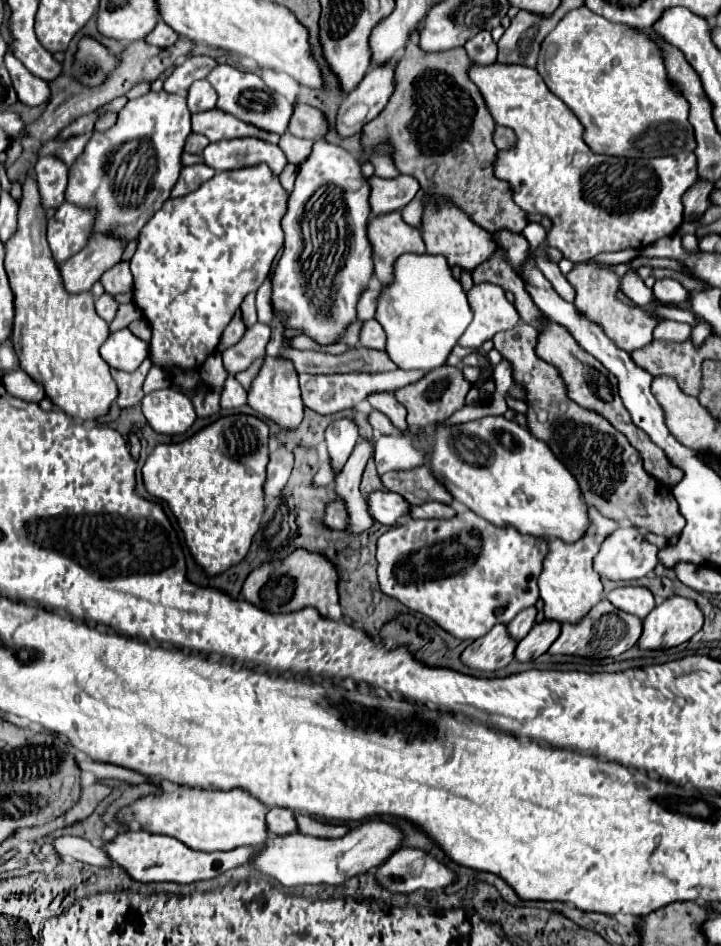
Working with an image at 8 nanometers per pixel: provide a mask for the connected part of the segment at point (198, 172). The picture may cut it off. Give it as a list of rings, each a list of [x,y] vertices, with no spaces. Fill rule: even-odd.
[[[195,164],[195,166],[185,166],[181,170],[181,176],[171,190],[171,198],[181,198],[185,194],[195,192],[201,184],[211,180],[215,176],[215,170],[211,170],[207,164]]]

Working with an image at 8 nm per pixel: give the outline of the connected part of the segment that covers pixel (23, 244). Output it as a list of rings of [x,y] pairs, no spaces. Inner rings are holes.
[[[27,178],[19,204],[19,228],[5,246],[5,272],[15,296],[11,342],[21,370],[43,386],[45,396],[67,416],[89,422],[105,416],[119,396],[109,366],[99,354],[101,344],[107,340],[109,326],[97,316],[91,292],[69,294],[63,288],[59,268],[55,260],[51,260],[45,226],[47,220],[39,204],[37,182],[35,178]]]

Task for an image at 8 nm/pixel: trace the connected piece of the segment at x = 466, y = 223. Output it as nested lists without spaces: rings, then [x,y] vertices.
[[[425,196],[425,214],[423,214],[421,234],[427,244],[429,254],[445,256],[445,260],[449,262],[451,268],[459,266],[461,270],[467,270],[467,272],[473,272],[475,266],[485,262],[495,252],[495,240],[487,230],[473,224],[467,218],[467,214],[463,214],[451,202],[447,202],[443,206],[437,206],[437,204],[431,206],[431,198],[427,198],[427,196]]]

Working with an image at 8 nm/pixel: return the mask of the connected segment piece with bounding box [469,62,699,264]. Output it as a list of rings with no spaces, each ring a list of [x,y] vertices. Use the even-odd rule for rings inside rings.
[[[471,64],[471,72],[469,72],[469,78],[471,82],[479,88],[479,92],[483,94],[483,100],[487,102],[487,110],[489,114],[493,116],[495,124],[499,126],[507,126],[515,132],[517,140],[515,140],[515,146],[507,148],[507,150],[499,150],[497,152],[497,160],[495,160],[495,176],[499,180],[505,180],[509,182],[511,186],[511,192],[513,192],[513,202],[527,214],[545,214],[551,218],[553,222],[553,228],[551,232],[547,234],[547,244],[551,248],[557,248],[561,250],[561,254],[571,260],[571,262],[587,262],[591,258],[595,258],[597,254],[601,252],[617,252],[617,250],[625,250],[625,248],[635,248],[635,250],[641,250],[649,244],[653,244],[655,240],[663,238],[663,236],[671,236],[677,232],[677,228],[681,226],[683,222],[683,202],[681,202],[681,196],[683,192],[693,186],[699,178],[697,174],[697,158],[695,154],[675,154],[675,156],[661,156],[661,158],[613,158],[613,156],[601,156],[601,154],[595,154],[591,152],[591,148],[587,148],[587,144],[583,142],[583,126],[581,122],[577,120],[577,116],[567,108],[567,104],[563,104],[555,94],[551,94],[551,90],[545,86],[541,74],[535,70],[535,68],[527,68],[527,66],[513,66],[513,64],[489,64],[489,66],[481,66],[481,64]]]

